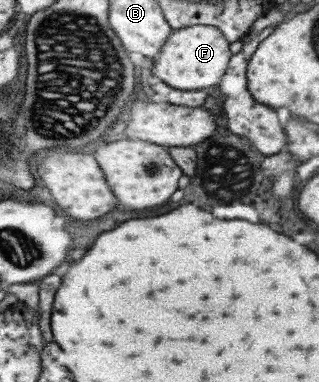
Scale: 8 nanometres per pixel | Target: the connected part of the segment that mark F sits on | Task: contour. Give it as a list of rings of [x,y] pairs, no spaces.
[[[199,24],[174,29],[165,46],[154,59],[152,74],[177,90],[205,90],[218,86],[227,74],[233,58],[231,43],[225,33],[216,26]]]

